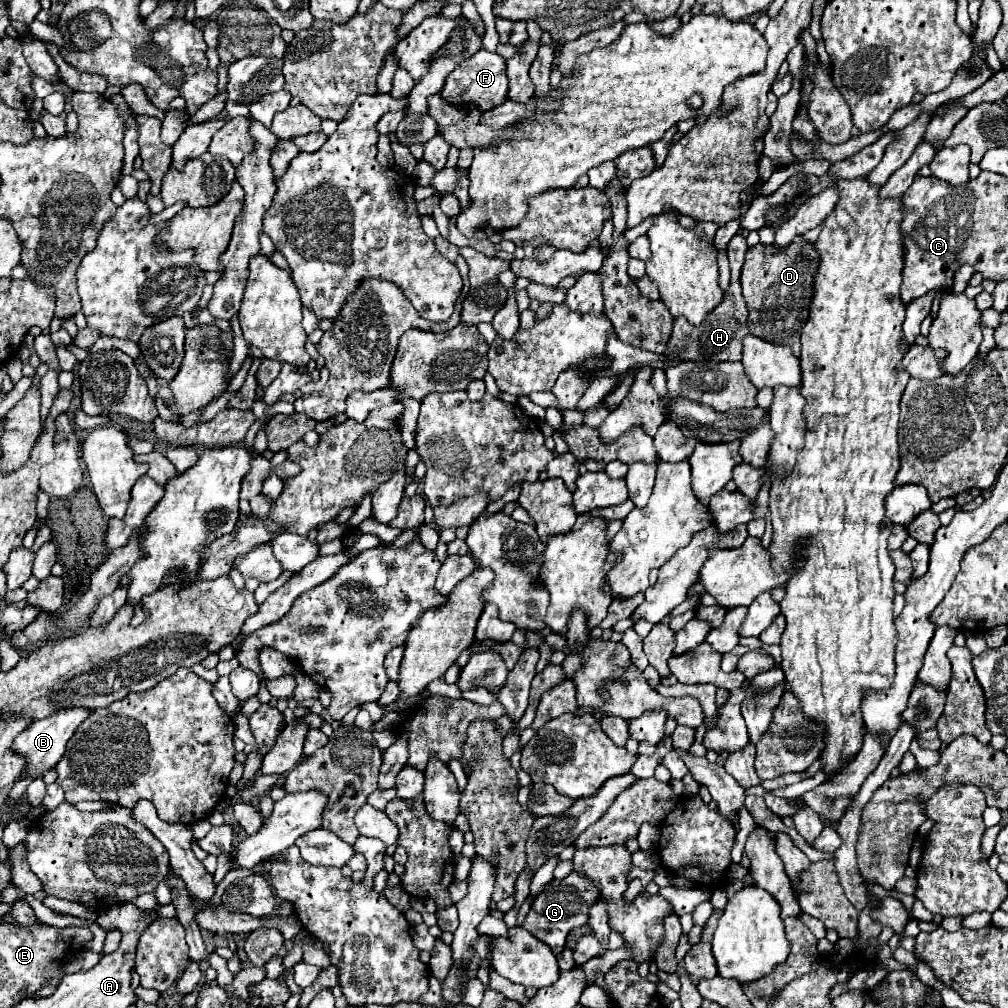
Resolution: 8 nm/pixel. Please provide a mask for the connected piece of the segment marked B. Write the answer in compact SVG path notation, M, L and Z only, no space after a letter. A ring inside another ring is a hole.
M64 708L44 720L34 720L24 732L20 732L16 736L12 750L26 758L26 766L24 766L26 778L42 778L44 772L52 770L58 764L58 760L62 758L62 754L66 750L66 742L72 738L74 730L86 720L88 714L90 712L84 708Z

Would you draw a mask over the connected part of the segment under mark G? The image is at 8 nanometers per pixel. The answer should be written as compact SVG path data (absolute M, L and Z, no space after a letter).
M574 870L566 878L552 880L550 884L544 886L544 890L534 898L532 908L530 908L522 928L526 928L538 940L546 942L554 954L560 954L566 946L568 932L572 928L580 928L588 922L588 910L592 904L596 904L598 898L600 898L600 892L598 892L596 884L592 884L592 880L588 880L588 876Z

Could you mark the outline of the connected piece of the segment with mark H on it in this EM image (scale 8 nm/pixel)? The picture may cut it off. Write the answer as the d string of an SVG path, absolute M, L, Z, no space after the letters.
M742 234L732 236L732 240L726 246L726 254L730 260L730 288L724 292L724 300L720 306L716 306L716 310L712 310L706 320L700 326L692 326L688 322L684 322L684 318L676 318L674 320L674 330L672 330L672 340L668 342L666 352L678 352L684 360L694 360L694 362L724 362L724 360L740 360L742 358L742 338L748 334L746 328L746 304L742 300L742 292L740 292L740 268L744 264L744 252L748 250L746 238Z

